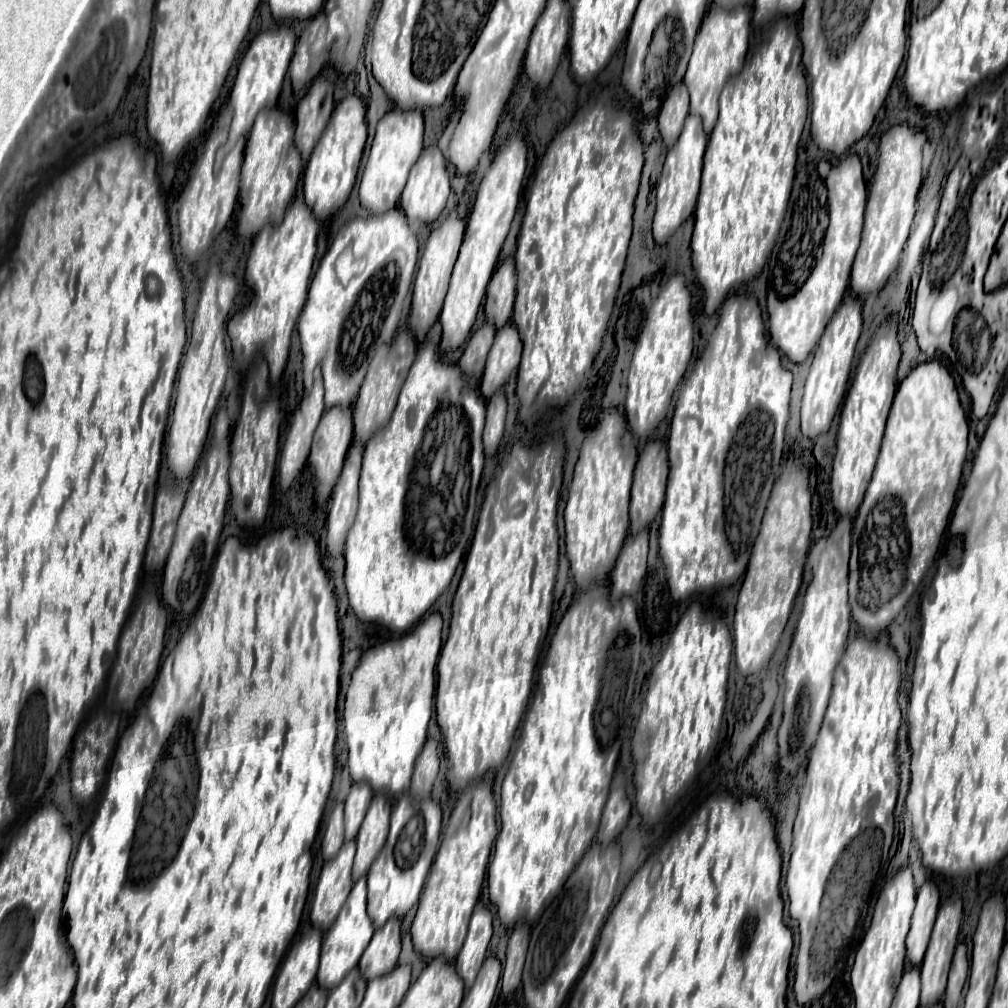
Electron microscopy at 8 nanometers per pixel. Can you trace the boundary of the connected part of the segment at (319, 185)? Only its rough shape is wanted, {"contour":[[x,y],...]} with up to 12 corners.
{"contour":[[344,97],[310,155],[304,201],[344,207],[366,143],[366,105]]}

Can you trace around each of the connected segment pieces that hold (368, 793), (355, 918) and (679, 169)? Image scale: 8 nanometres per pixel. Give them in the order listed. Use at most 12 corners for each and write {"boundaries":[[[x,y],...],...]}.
{"boundaries":[[[354,783],[344,803],[346,839],[356,837],[372,787]],[[360,877],[322,937],[316,983],[330,991],[374,933]],[[688,113],[656,187],[660,245],[692,215],[708,139]]]}

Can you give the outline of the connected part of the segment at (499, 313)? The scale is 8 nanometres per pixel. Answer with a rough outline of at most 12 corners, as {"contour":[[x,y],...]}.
{"contour":[[514,257],[496,267],[486,291],[494,327],[510,319],[516,297]]}

